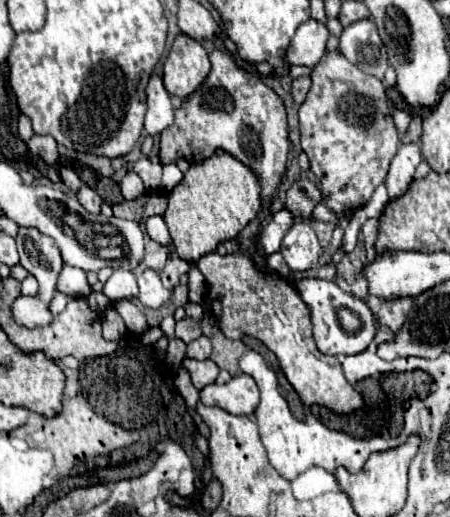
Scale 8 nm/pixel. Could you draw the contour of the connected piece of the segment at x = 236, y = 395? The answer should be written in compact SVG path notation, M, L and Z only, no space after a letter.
M238 374L226 384L210 384L200 390L200 400L208 406L224 408L234 416L250 416L258 404L258 388L252 376Z

